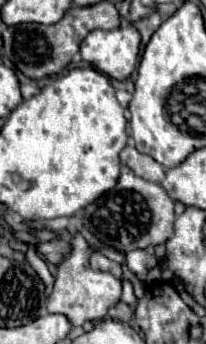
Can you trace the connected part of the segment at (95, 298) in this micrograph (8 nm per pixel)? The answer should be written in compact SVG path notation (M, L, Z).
M81 234L73 236L71 244L73 244L73 254L69 258L65 258L63 262L59 262L53 292L47 298L47 310L67 316L73 326L81 326L85 320L95 322L95 320L101 320L107 316L107 310L113 304L117 304L121 298L121 280L117 280L109 272L91 268L89 256L93 254L93 250Z

